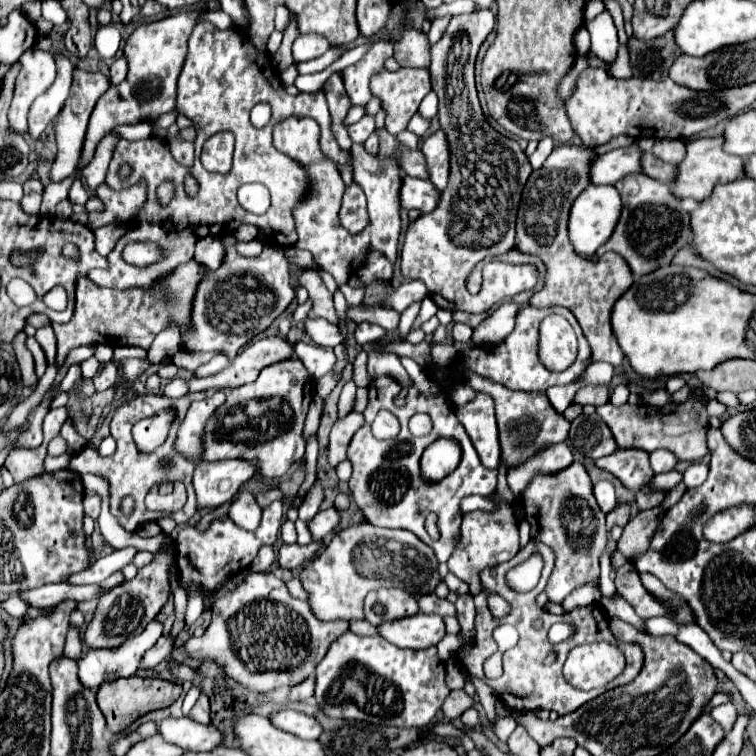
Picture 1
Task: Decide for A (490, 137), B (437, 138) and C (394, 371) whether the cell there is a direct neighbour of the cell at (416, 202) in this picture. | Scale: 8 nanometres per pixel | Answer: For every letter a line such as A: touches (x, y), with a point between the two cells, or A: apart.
A: touches (437, 204)
B: touches (434, 184)
C: apart

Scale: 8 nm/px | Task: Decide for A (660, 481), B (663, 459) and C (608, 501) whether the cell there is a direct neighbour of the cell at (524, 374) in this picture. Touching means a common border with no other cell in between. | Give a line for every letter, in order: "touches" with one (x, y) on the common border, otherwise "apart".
A: apart
B: apart
C: apart

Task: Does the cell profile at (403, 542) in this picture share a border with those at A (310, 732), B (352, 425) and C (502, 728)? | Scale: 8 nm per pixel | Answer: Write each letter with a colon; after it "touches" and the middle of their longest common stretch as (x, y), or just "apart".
A: apart
B: apart
C: apart

